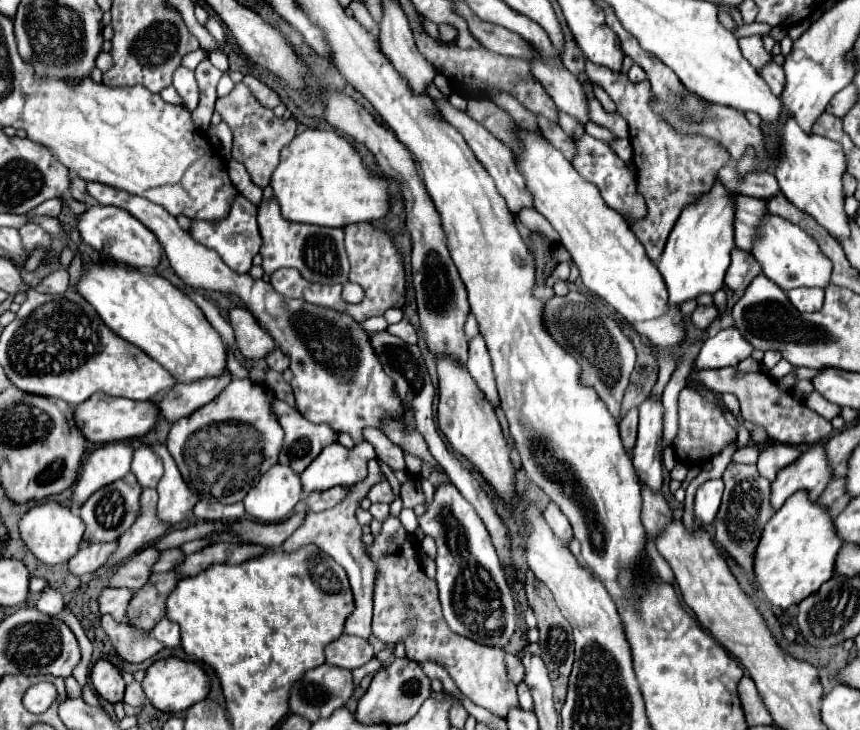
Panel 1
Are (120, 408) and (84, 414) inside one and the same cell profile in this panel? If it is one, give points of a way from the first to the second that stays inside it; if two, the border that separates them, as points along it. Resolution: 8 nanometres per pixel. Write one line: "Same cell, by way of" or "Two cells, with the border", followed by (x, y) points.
Same cell, by way of (102, 411)

